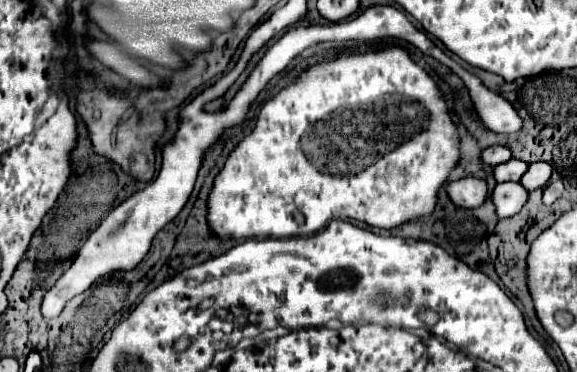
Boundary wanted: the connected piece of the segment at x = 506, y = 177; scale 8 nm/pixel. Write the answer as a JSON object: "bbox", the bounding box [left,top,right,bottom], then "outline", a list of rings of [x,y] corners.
{"bbox":[494,160,528,182],"outline":[[[508,160],[502,162],[498,166],[494,166],[494,178],[496,182],[518,182],[522,178],[522,174],[526,172],[528,164],[522,160]]]}

